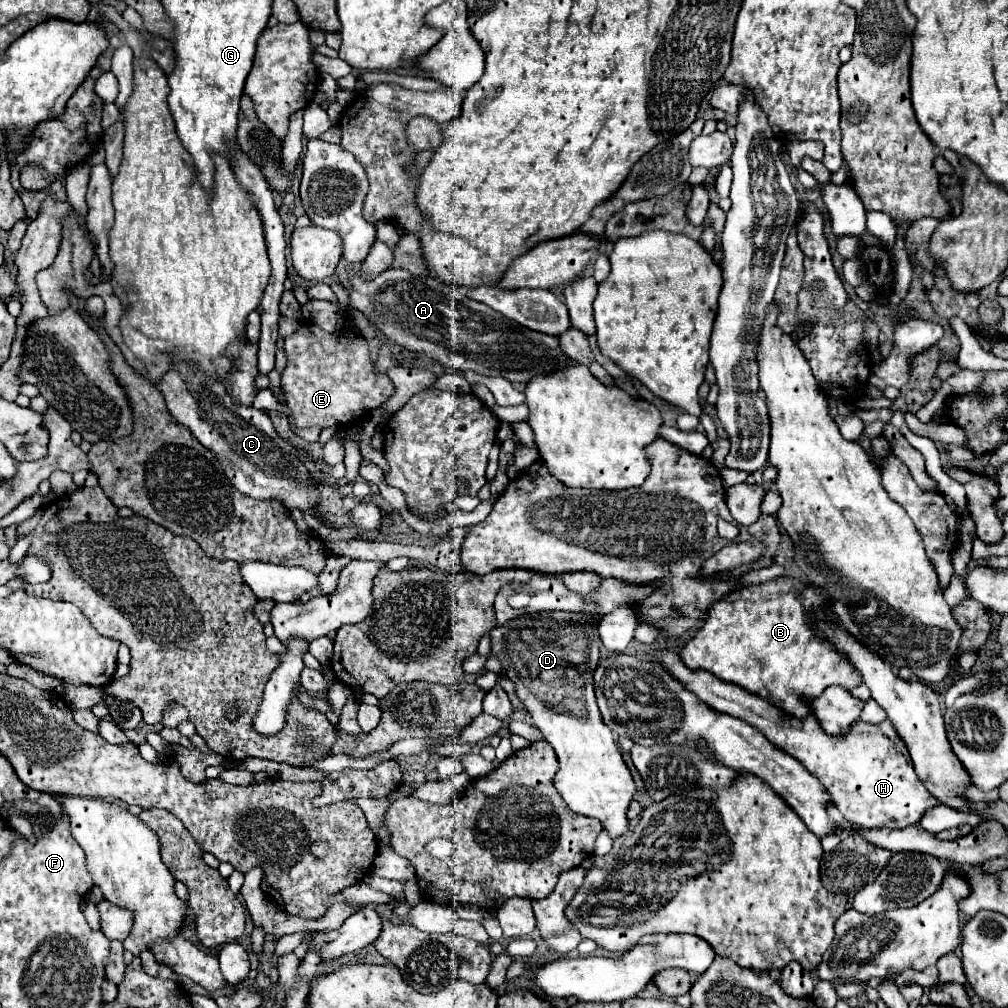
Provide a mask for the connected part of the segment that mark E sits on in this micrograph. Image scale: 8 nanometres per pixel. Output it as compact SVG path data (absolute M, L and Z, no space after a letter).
M301 322L301 326L285 338L285 354L287 354L287 366L281 374L281 388L285 396L285 404L289 406L289 424L297 428L331 428L331 426L343 426L349 424L361 416L369 416L365 410L379 408L395 390L393 382L387 374L373 370L373 360L369 356L367 340L361 336L349 336L347 332L325 332L317 324Z

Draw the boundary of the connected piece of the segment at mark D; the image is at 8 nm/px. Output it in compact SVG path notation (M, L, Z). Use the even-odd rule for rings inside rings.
M519 618L517 622L497 626L491 636L491 650L501 660L503 670L507 670L509 674L509 680L513 680L517 698L533 716L533 724L541 730L543 738L557 752L559 770L553 778L557 792L573 812L597 818L603 824L603 830L609 832L611 840L623 836L629 830L627 810L635 796L635 782L627 764L623 762L613 732L601 720L601 712L593 694L593 672L599 664L601 646L597 624L589 626L585 618Z

